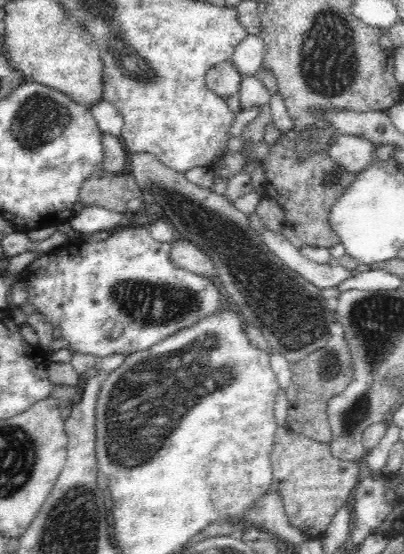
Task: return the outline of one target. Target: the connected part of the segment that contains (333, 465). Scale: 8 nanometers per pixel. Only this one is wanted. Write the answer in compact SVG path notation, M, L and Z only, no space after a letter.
M277 426L273 432L273 444L269 450L272 458L271 490L282 499L288 522L297 530L308 533L310 538L326 534L334 514L348 500L352 489L357 486L360 462L344 460L331 452L331 445L312 437L304 438L303 433L288 434L284 427Z

